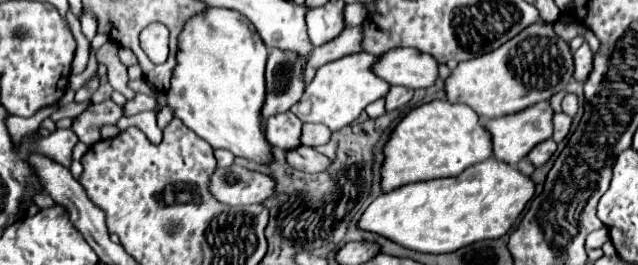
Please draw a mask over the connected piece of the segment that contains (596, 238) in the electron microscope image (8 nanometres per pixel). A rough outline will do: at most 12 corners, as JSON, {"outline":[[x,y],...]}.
{"outline":[[606,229],[594,231],[586,239],[586,249],[602,247],[608,241]]}

